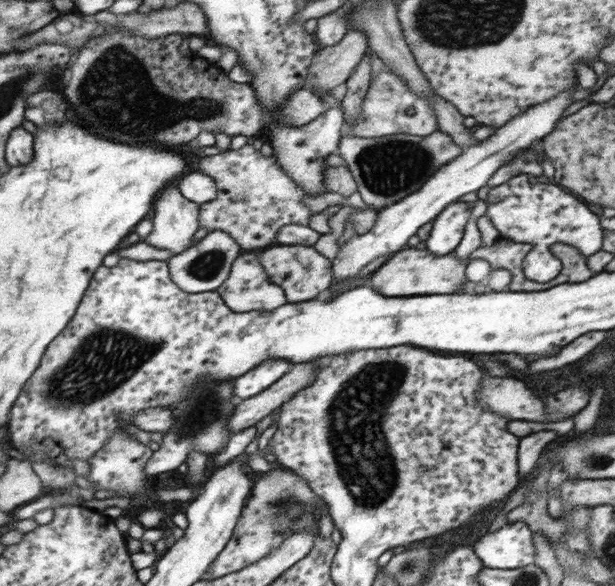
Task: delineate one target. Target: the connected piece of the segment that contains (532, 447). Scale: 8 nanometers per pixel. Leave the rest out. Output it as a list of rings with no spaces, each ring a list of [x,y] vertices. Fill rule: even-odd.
[[[544,430],[530,433],[519,440],[517,455],[518,472],[521,475],[520,482],[534,474],[537,469],[537,458],[541,458],[545,446],[551,440],[555,440],[556,436],[554,431]]]

